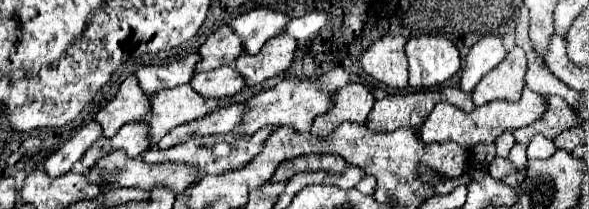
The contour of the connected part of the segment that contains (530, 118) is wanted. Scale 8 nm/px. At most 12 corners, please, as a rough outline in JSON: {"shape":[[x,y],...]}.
{"shape":[[524,87],[520,101],[464,113],[438,103],[424,143],[494,143],[546,113],[546,97]]}

